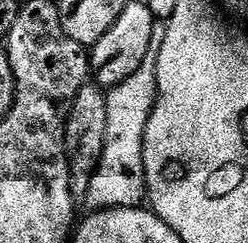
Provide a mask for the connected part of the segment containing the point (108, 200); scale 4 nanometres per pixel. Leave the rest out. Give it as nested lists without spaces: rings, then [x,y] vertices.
[[[155,20],[152,29],[151,42],[148,45],[148,52],[144,55],[144,63],[140,65],[139,71],[124,79],[123,83],[107,90],[106,102],[108,109],[122,107],[118,101],[130,103],[130,121],[134,127],[134,139],[130,139],[130,159],[126,155],[126,165],[104,165],[104,169],[97,169],[89,184],[84,203],[89,206],[91,212],[118,208],[139,208],[147,198],[146,196],[146,172],[143,163],[143,135],[146,130],[148,119],[154,110],[155,101],[158,98],[158,84],[156,83],[155,65],[159,62],[160,48],[163,47],[164,38],[167,35],[165,20]]]

